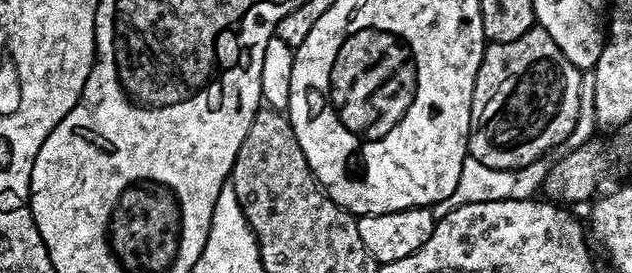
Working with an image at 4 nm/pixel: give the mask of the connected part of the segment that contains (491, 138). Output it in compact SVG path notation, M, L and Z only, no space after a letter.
M539 25L527 29L527 33L523 33L523 37L515 37L515 41L489 43L475 77L471 97L469 155L475 161L483 161L483 165L491 165L491 169L519 169L548 156L552 147L560 148L575 127L583 102L581 79L583 73L580 69L563 57L563 49L559 49L559 45L551 41L551 33Z

